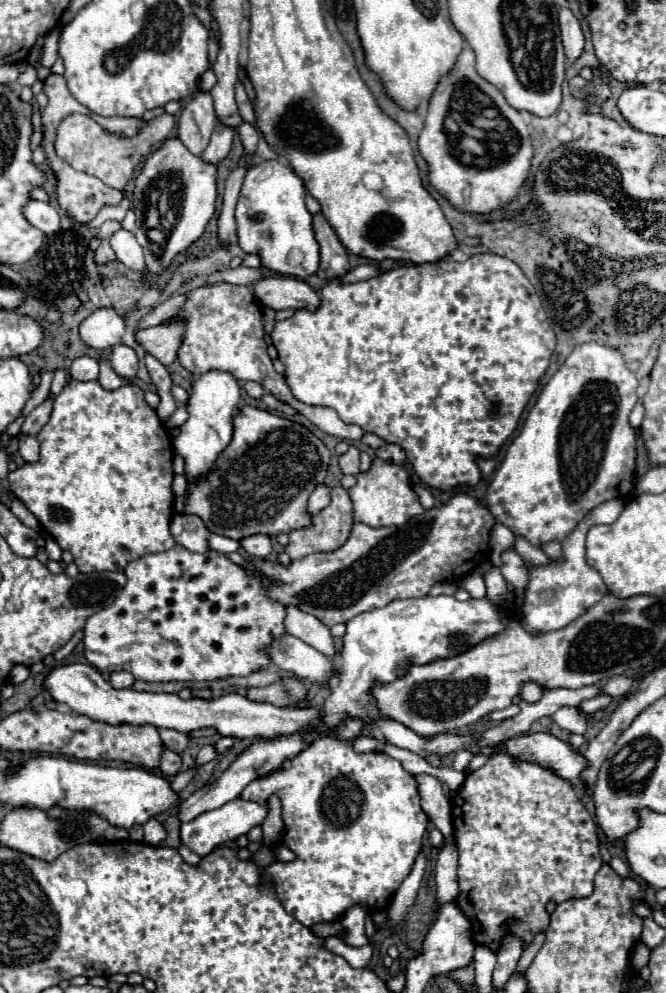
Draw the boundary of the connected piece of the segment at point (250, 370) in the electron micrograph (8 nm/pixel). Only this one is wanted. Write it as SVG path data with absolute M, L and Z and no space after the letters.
M218 282L212 286L190 288L190 290L186 290L184 306L174 316L164 320L164 324L168 324L168 322L184 322L184 336L182 336L182 344L178 348L178 360L194 376L206 374L208 370L226 370L238 380L260 382L266 392L270 392L278 400L290 404L292 408L296 408L300 414L304 414L312 424L316 424L326 434L332 434L338 438L348 438L354 442L362 440L362 436L366 434L362 428L350 426L350 424L344 424L342 420L338 420L338 416L332 408L308 406L292 396L284 376L276 374L272 368L272 360L266 352L268 346L264 342L262 304L248 290L248 286Z

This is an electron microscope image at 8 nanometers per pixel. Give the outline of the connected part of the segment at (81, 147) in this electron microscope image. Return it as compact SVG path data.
M72 114L66 120L62 120L60 128L58 128L58 136L56 136L56 152L62 160L66 160L72 168L86 172L90 176L96 176L98 180L102 180L106 186L122 190L126 186L126 182L132 178L136 166L140 164L142 158L146 158L152 152L152 146L156 146L158 142L166 140L168 132L174 126L174 116L172 114L160 114L152 120L148 120L140 132L136 136L126 138L118 138L116 134L106 132L100 124L96 124L90 116L84 114Z

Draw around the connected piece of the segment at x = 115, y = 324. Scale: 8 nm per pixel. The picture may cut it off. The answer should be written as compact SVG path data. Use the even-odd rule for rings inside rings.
M100 308L80 324L80 336L96 350L116 346L124 336L124 320L112 308Z

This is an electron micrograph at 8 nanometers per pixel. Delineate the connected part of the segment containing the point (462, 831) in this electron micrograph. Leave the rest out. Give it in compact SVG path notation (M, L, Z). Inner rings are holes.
M500 752L466 778L458 798L460 800L452 800L452 824L458 830L456 844L460 852L460 896L456 906L472 920L478 944L498 950L508 930L528 946L534 934L548 928L546 904L550 900L560 904L592 894L594 876L602 868L598 826L584 808L578 790L556 772L534 762L514 760L510 754Z

